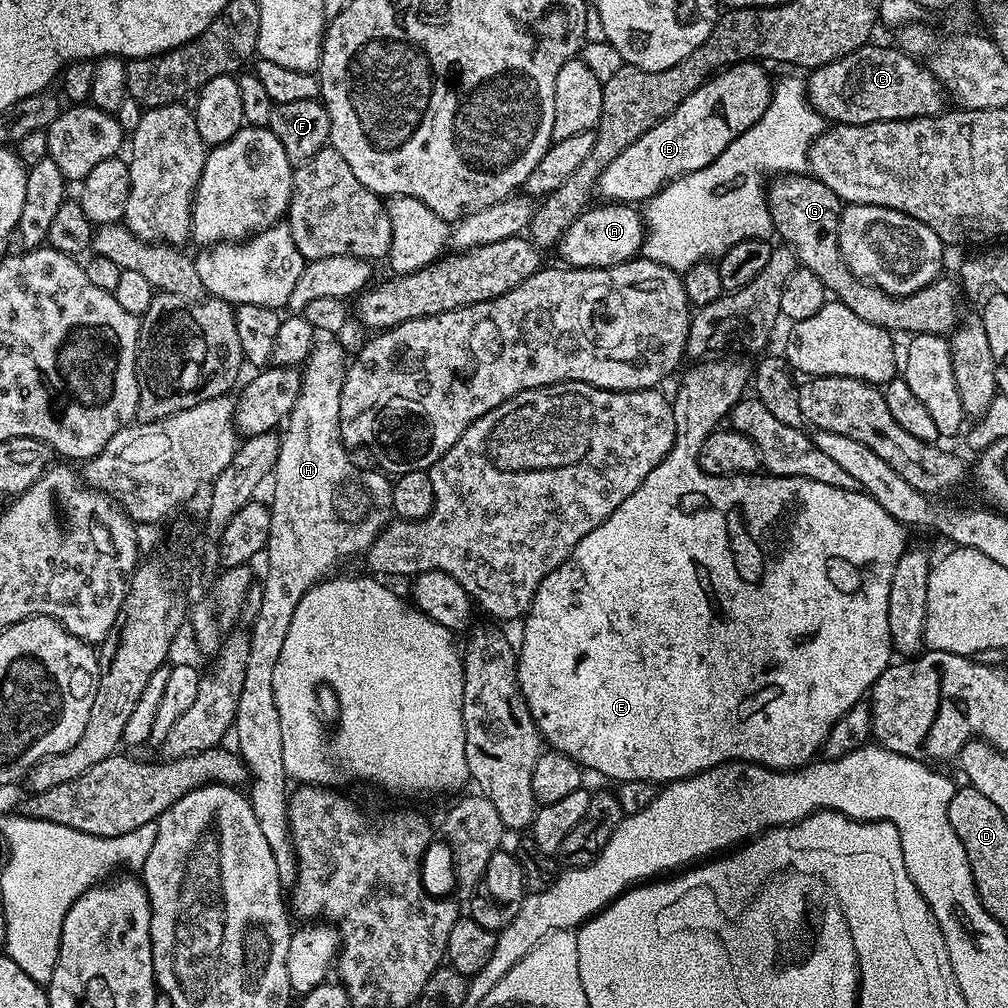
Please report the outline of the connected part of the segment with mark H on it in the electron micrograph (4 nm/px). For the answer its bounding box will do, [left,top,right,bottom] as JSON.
[234,338,393,886]

